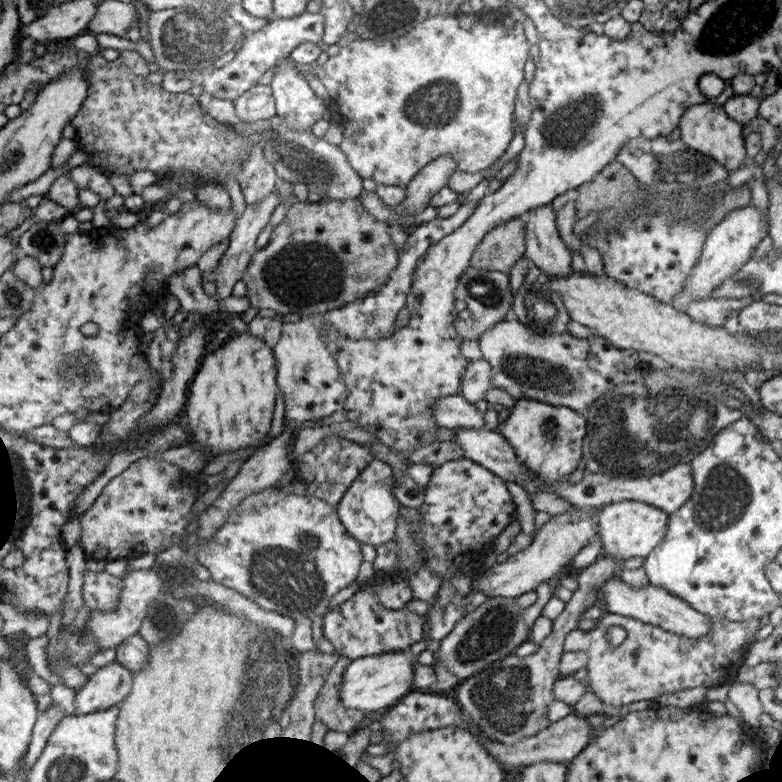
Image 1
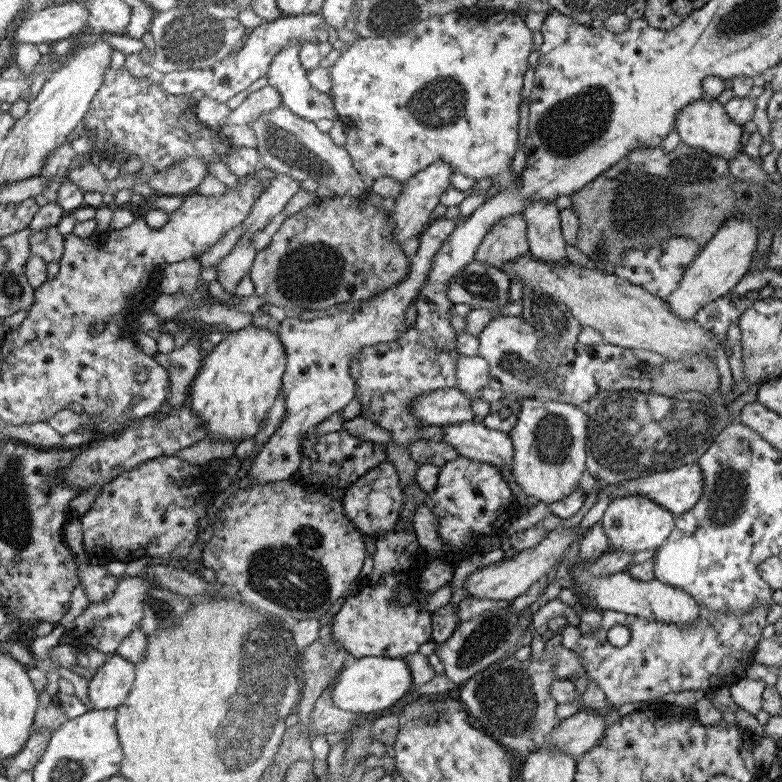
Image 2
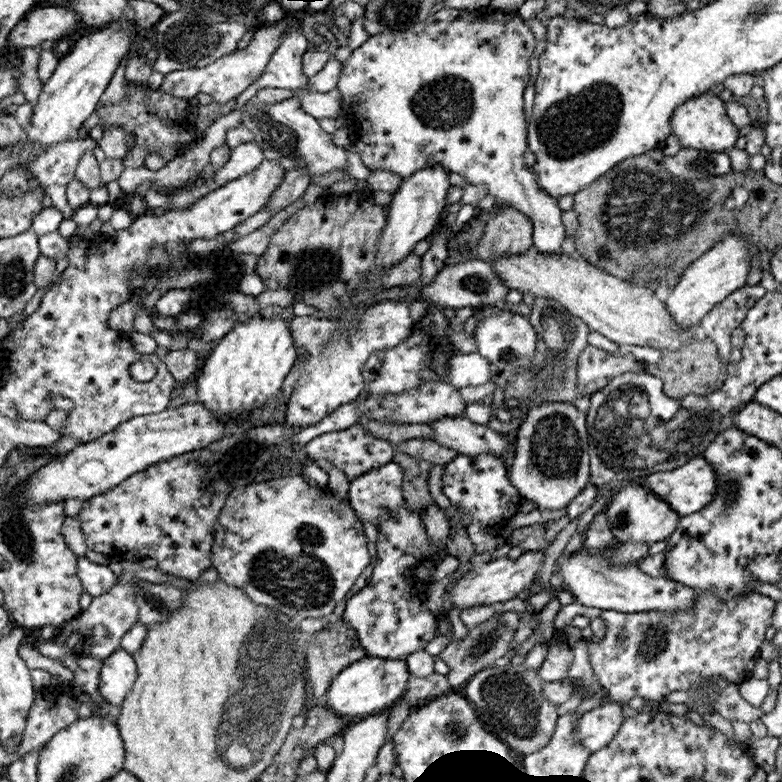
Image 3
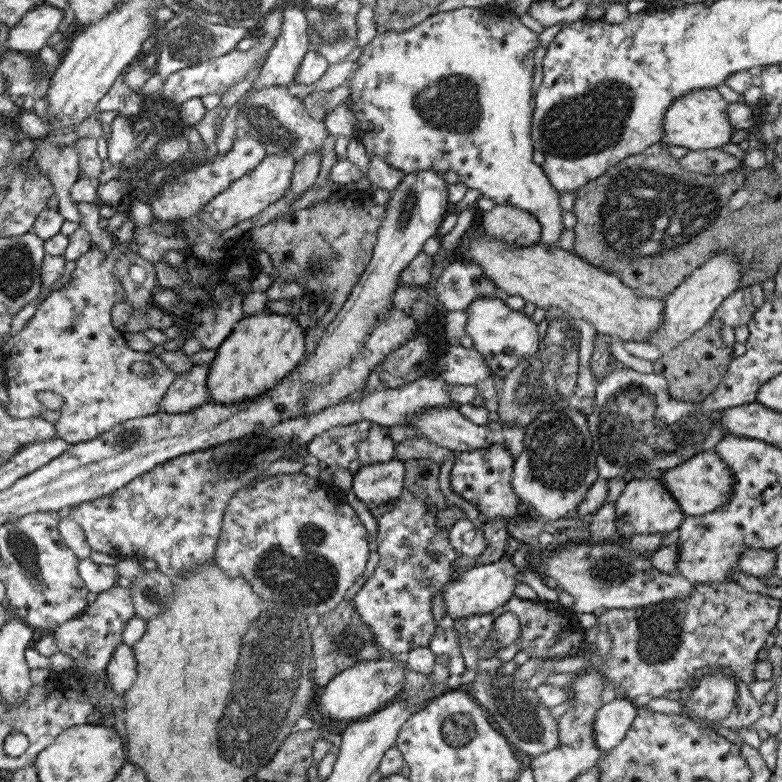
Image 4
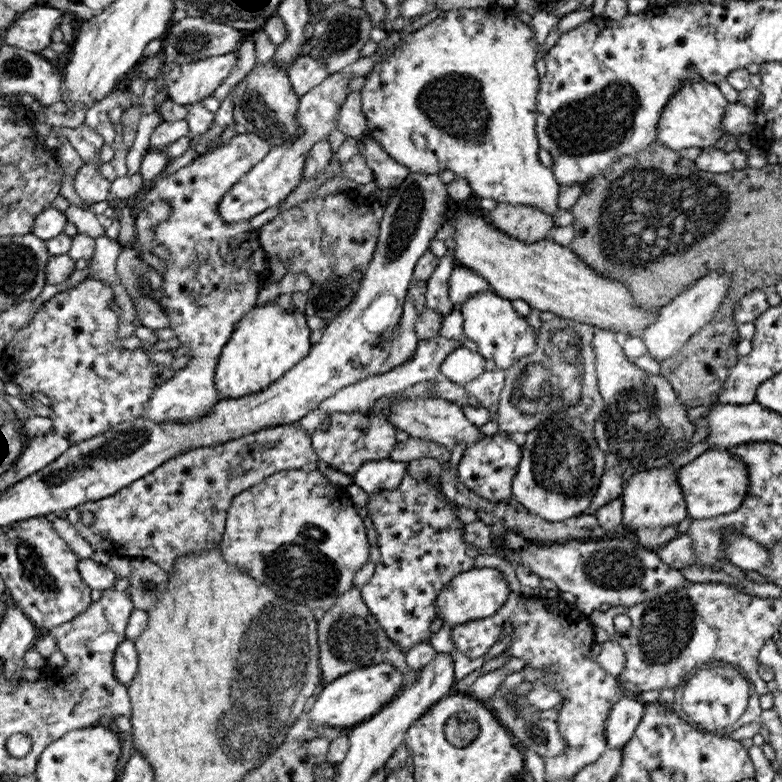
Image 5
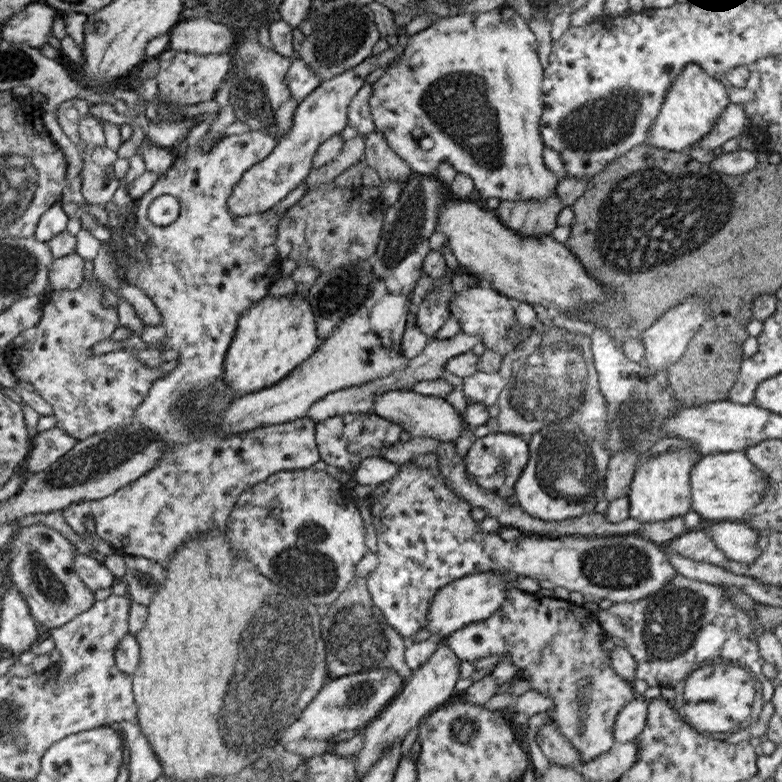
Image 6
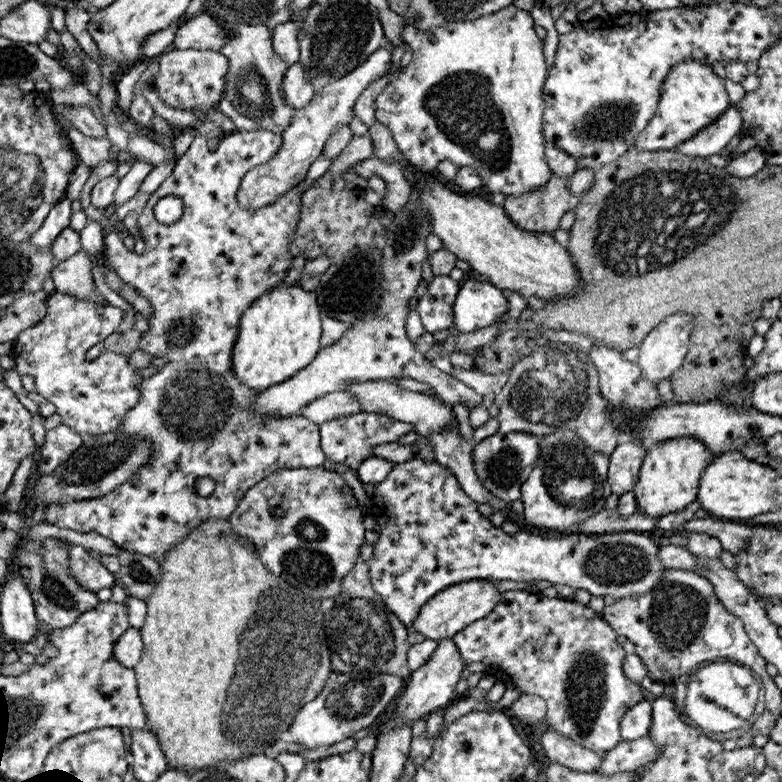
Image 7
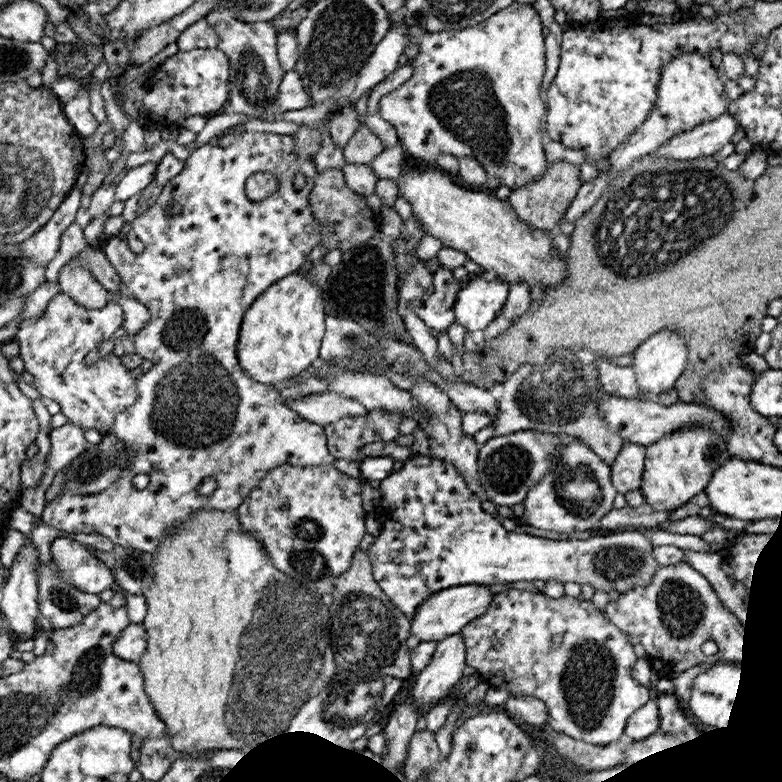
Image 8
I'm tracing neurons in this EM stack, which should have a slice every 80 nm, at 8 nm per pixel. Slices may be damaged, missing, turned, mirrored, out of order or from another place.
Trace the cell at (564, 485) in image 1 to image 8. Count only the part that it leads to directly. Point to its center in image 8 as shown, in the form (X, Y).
(741, 490)

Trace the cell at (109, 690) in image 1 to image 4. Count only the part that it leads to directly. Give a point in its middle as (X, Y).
(122, 671)

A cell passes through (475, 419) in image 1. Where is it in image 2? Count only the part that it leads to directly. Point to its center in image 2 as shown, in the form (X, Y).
(450, 407)

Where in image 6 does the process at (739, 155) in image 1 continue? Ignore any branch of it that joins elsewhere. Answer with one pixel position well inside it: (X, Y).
(693, 103)

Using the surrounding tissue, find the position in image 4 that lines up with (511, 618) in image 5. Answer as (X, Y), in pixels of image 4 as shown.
(511, 618)

